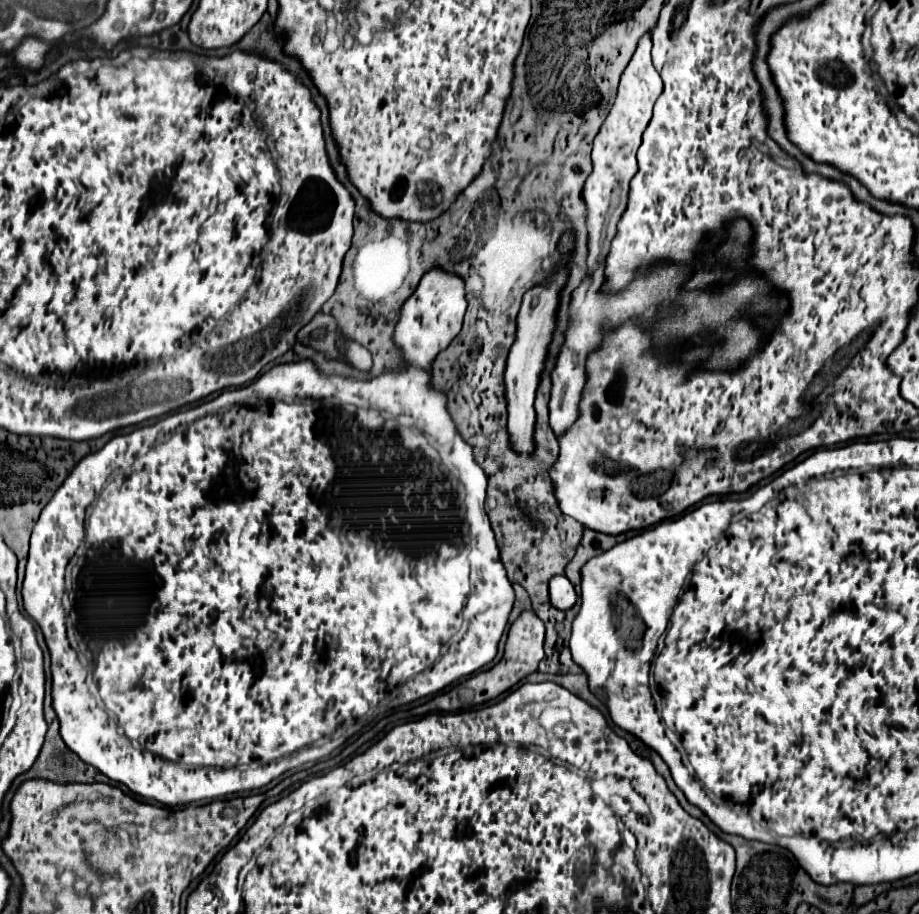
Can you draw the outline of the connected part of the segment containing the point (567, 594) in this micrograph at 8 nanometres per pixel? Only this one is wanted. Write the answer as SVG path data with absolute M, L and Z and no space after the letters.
M554 577L550 581L550 601L560 611L568 611L574 607L576 591L566 577Z

